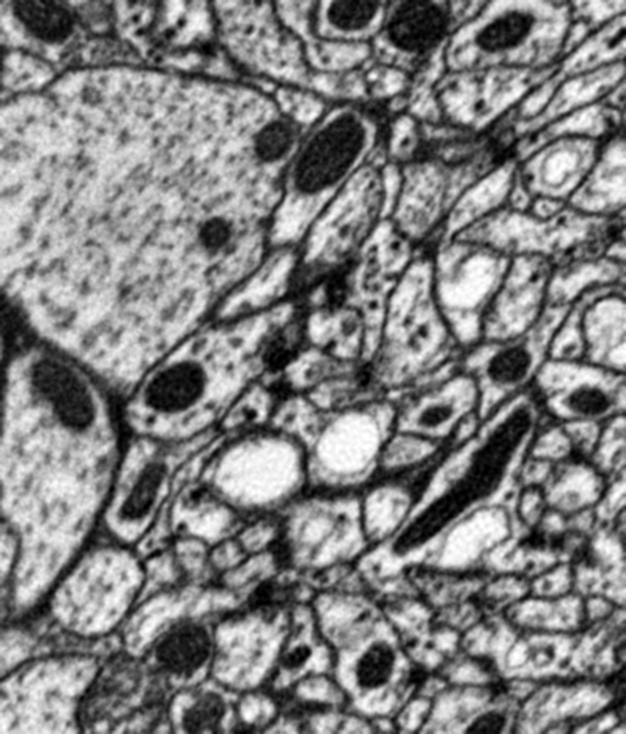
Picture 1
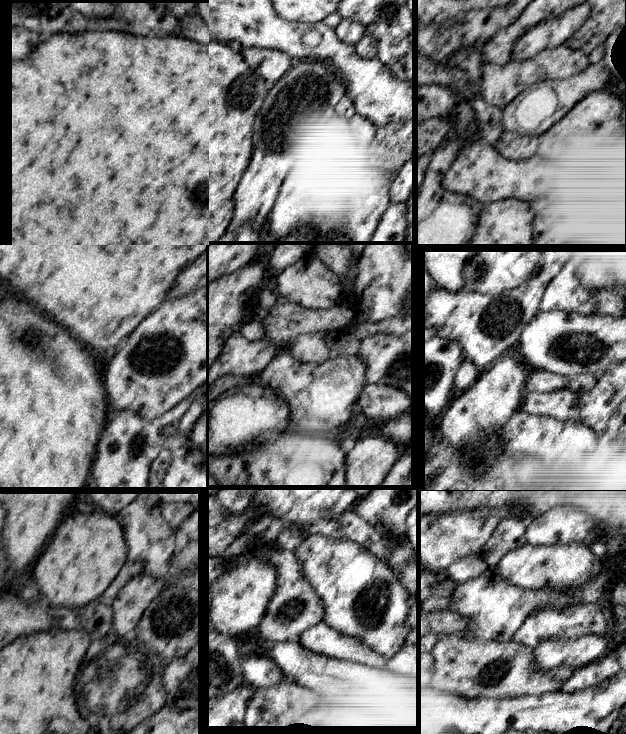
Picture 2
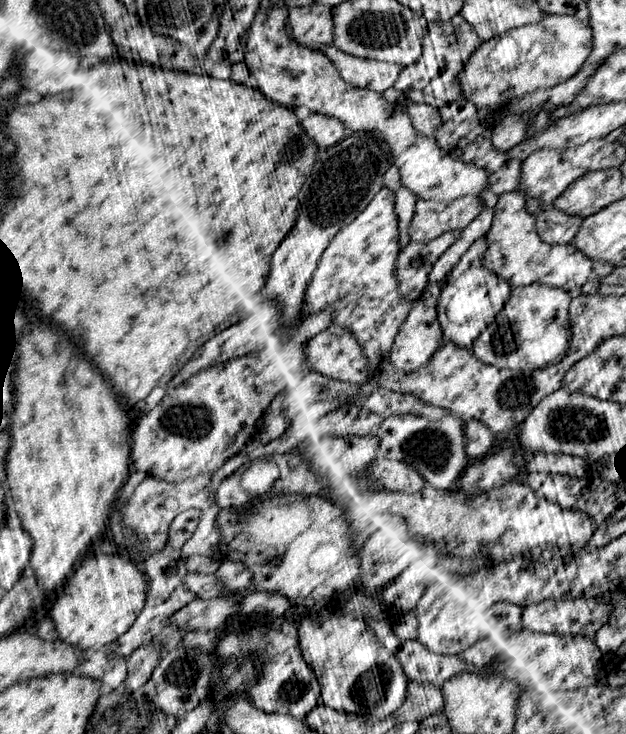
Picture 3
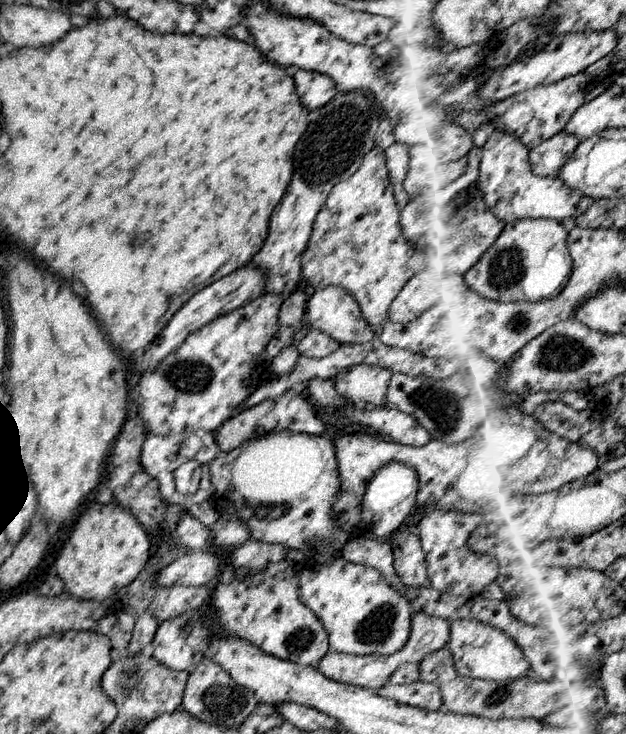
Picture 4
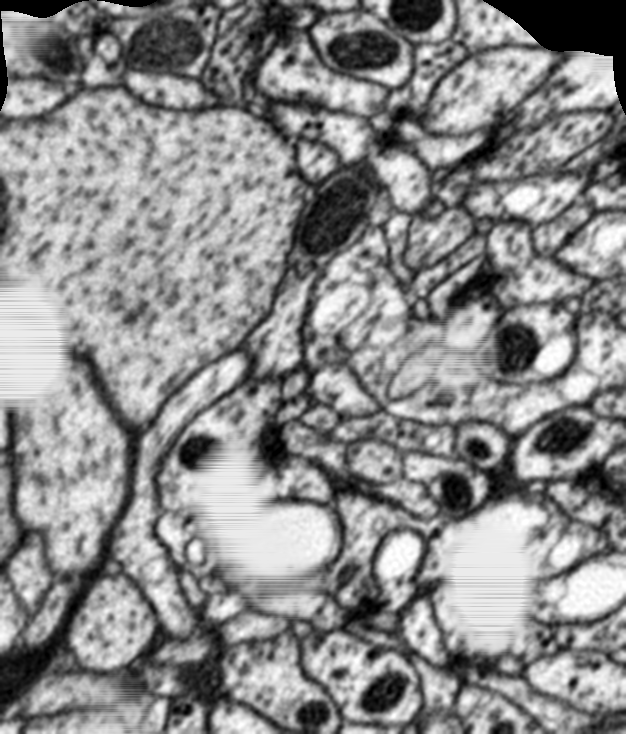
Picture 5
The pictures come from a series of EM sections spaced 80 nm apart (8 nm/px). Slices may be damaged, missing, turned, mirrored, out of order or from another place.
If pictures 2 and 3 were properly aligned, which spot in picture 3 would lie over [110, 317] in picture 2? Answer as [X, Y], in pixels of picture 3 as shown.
[146, 373]

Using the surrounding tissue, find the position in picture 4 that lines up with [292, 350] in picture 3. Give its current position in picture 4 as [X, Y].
[297, 305]

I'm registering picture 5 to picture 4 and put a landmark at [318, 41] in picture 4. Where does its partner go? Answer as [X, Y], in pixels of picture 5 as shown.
[319, 111]

